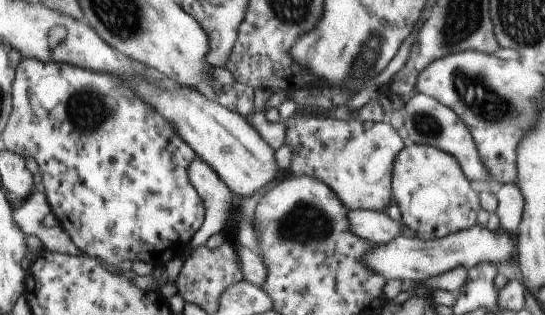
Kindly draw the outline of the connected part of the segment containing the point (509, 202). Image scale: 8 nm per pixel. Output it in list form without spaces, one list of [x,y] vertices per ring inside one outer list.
[[[506,183],[494,190],[497,198],[496,216],[503,231],[513,234],[517,232],[523,209],[523,196],[516,185]]]

